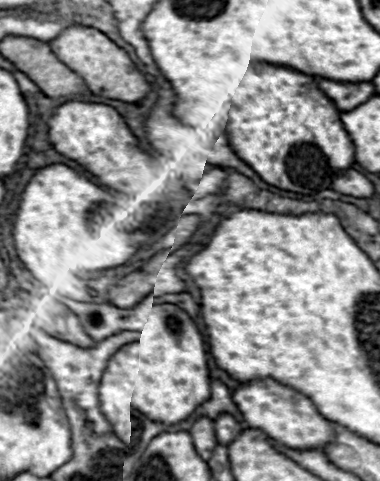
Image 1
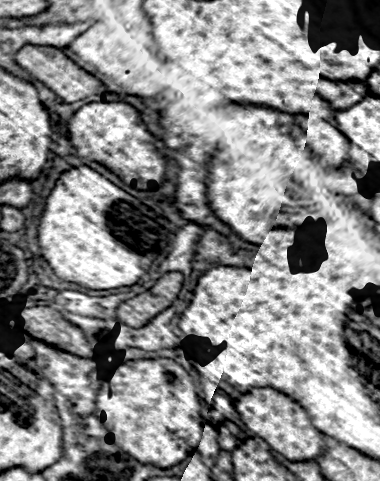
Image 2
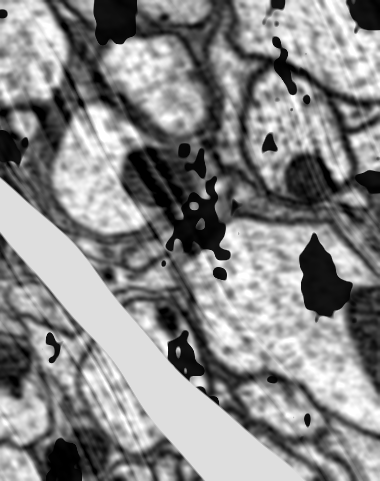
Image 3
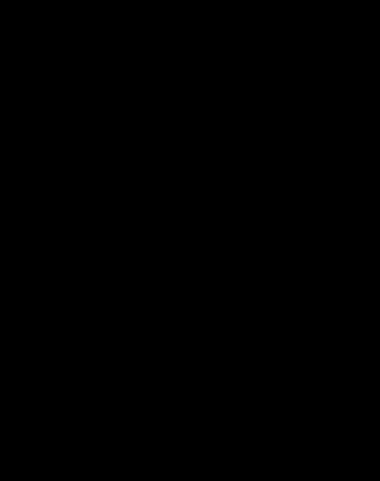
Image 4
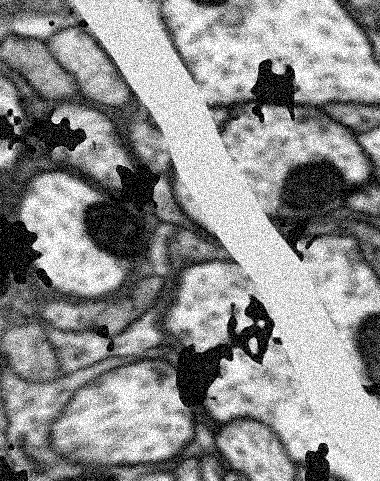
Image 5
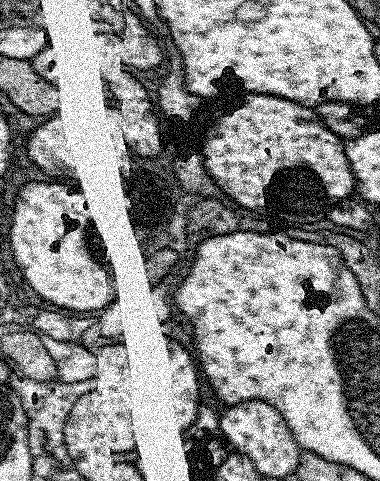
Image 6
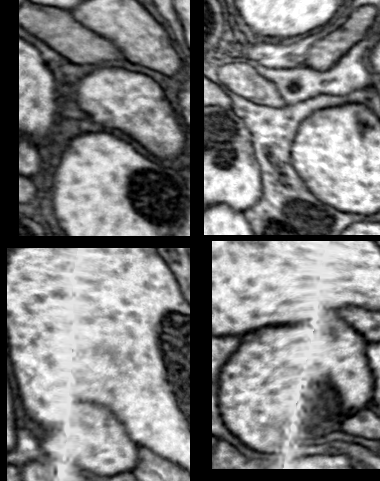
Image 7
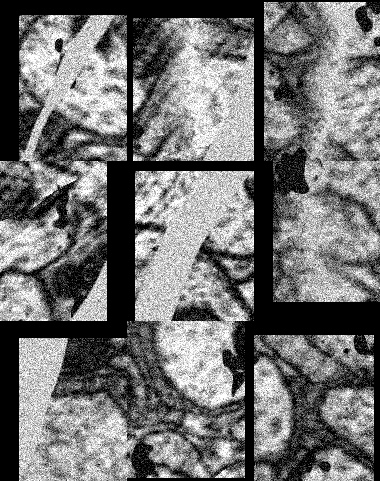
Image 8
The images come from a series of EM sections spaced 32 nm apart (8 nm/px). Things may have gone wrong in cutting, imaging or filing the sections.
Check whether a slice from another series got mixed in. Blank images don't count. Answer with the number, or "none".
none

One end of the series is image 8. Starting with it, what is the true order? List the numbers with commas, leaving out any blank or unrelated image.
8, 3, 1, 2, 7, 5, 6

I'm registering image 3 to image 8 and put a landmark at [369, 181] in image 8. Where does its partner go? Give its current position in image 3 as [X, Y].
[303, 363]

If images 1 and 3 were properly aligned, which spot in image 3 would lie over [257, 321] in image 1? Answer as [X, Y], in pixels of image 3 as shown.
[244, 315]

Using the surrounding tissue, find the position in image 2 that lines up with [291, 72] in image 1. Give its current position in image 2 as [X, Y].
[272, 112]

